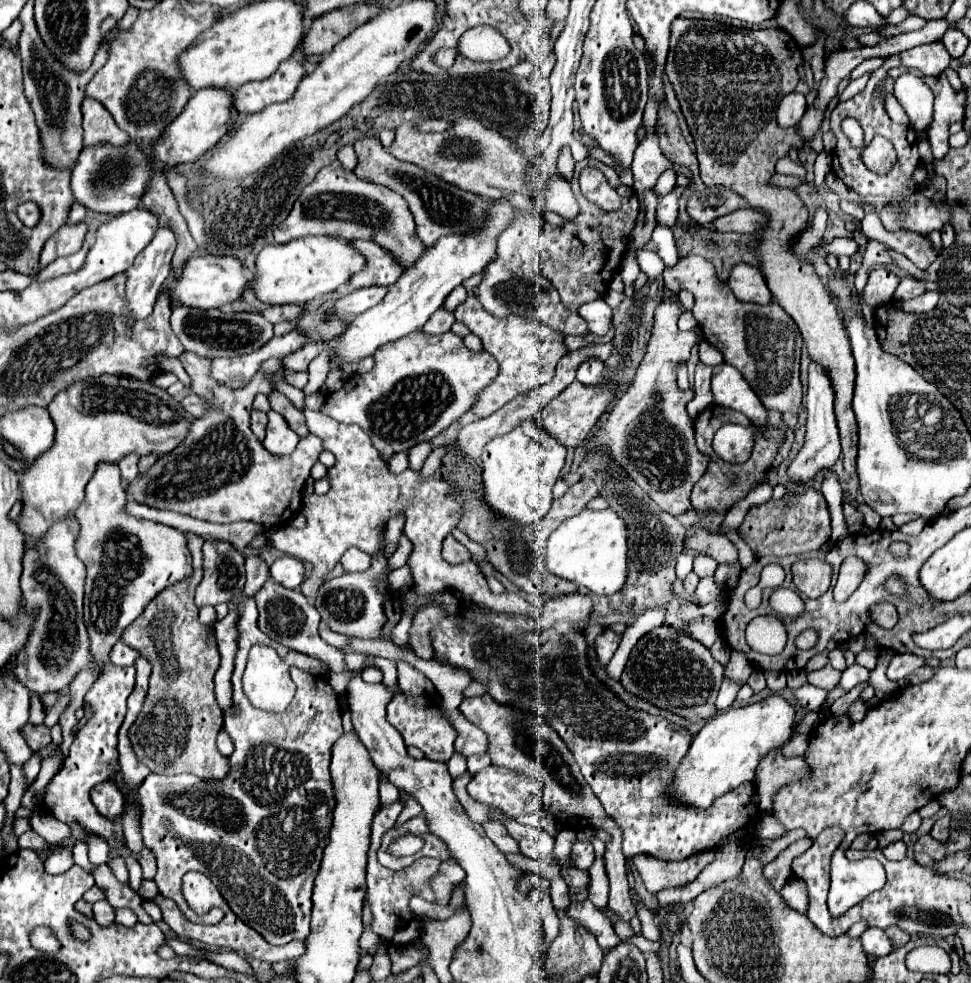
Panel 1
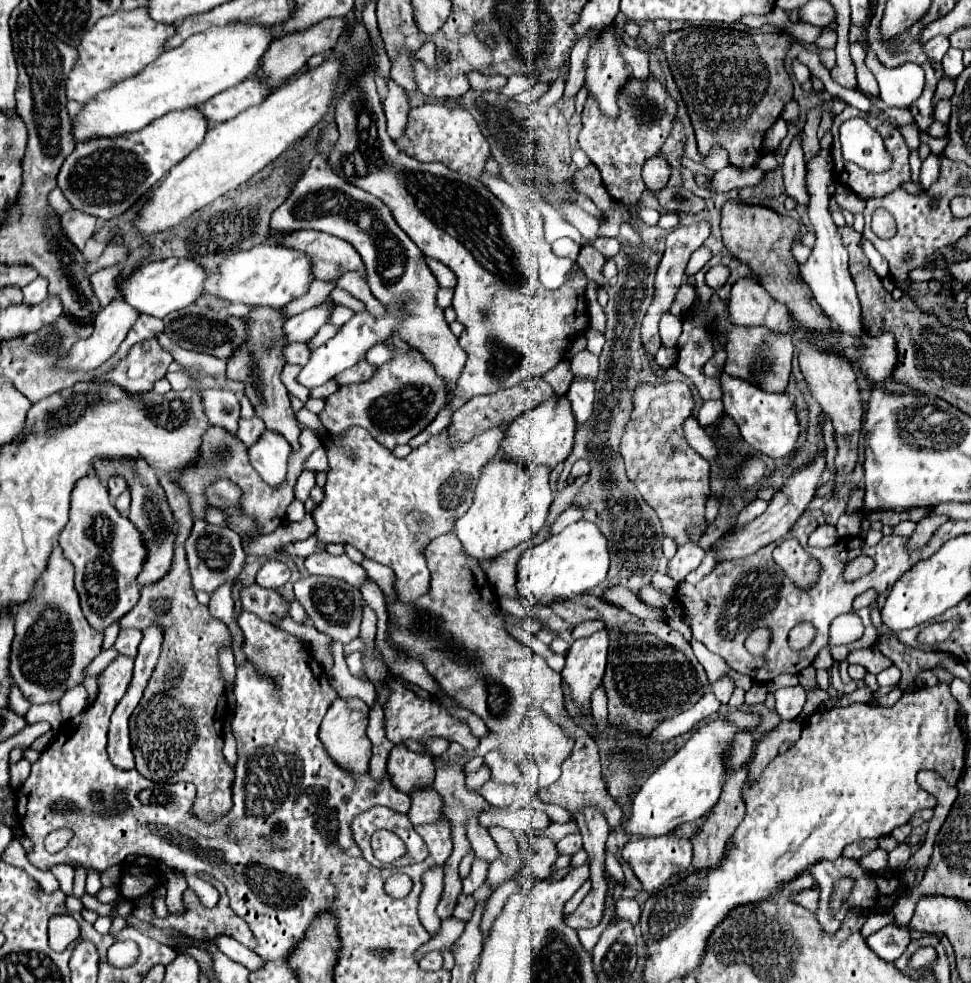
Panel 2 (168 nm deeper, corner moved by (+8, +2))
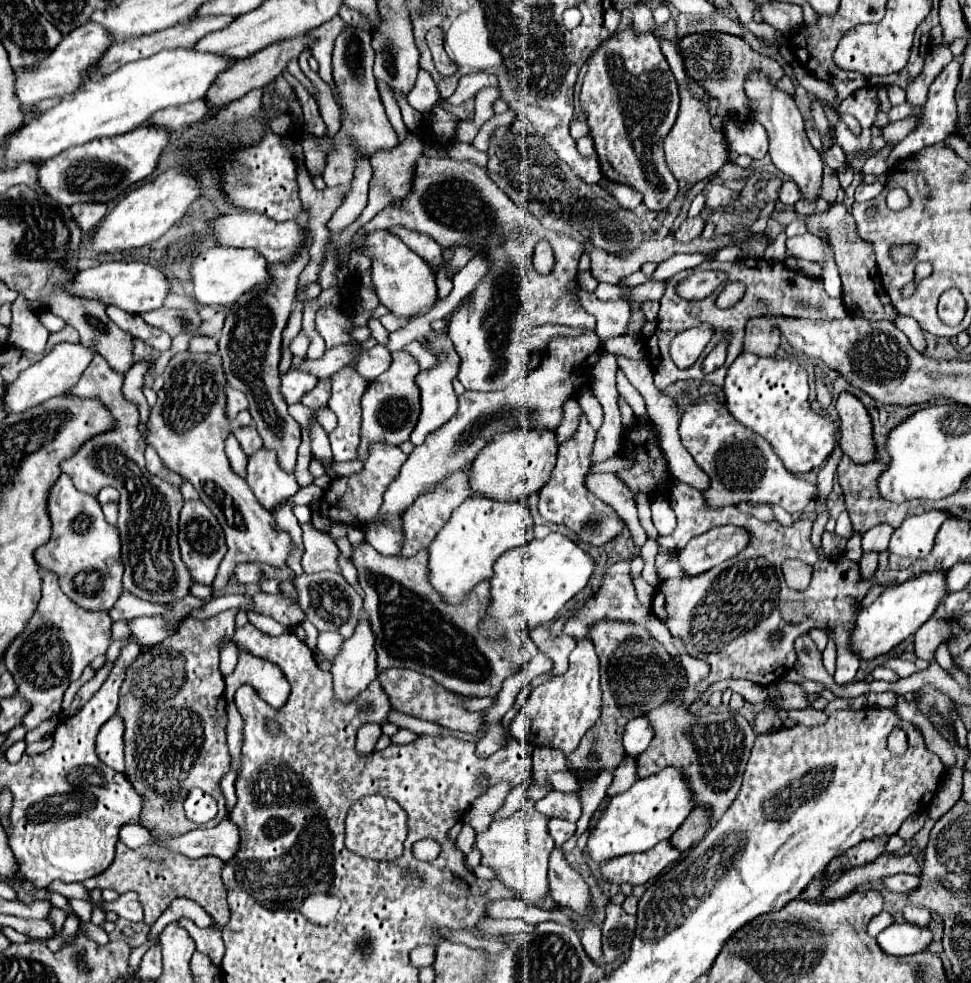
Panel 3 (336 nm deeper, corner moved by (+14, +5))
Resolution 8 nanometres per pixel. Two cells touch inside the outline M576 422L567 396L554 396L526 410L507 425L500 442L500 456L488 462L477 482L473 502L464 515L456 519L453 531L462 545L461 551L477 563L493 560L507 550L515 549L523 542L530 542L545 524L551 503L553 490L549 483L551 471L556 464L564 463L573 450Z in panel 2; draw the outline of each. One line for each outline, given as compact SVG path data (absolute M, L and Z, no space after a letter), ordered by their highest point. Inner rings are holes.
M554 396L536 408L526 410L507 425L500 442L500 454L524 469L543 465L552 471L556 464L564 463L570 456L575 433L576 422L567 396Z
M502 455L488 462L477 482L472 505L454 522L453 531L460 540L465 556L477 563L484 563L523 542L530 542L545 524L553 503L554 489L549 483L550 475L551 470L546 466L524 469L524 466Z

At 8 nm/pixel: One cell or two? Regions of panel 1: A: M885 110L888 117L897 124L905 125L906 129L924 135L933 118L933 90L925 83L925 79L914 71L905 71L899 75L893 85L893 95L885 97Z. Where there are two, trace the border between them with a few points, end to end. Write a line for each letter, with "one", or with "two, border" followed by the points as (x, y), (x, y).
A: two, border (893, 94), (903, 108), (910, 128)

